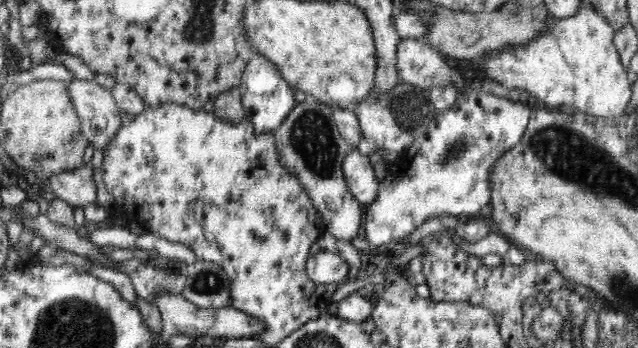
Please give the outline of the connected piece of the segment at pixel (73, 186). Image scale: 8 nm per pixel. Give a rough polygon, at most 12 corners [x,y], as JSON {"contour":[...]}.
{"contour":[[90,165],[49,178],[58,198],[74,207],[96,202]]}

